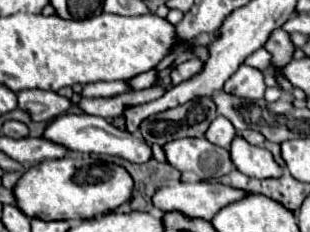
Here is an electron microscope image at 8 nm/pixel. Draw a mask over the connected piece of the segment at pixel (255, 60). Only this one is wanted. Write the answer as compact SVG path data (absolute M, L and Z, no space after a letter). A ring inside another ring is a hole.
M261 47L255 53L251 53L251 57L247 57L245 63L251 67L257 67L257 69L265 69L271 63L271 53L267 53L267 49Z

